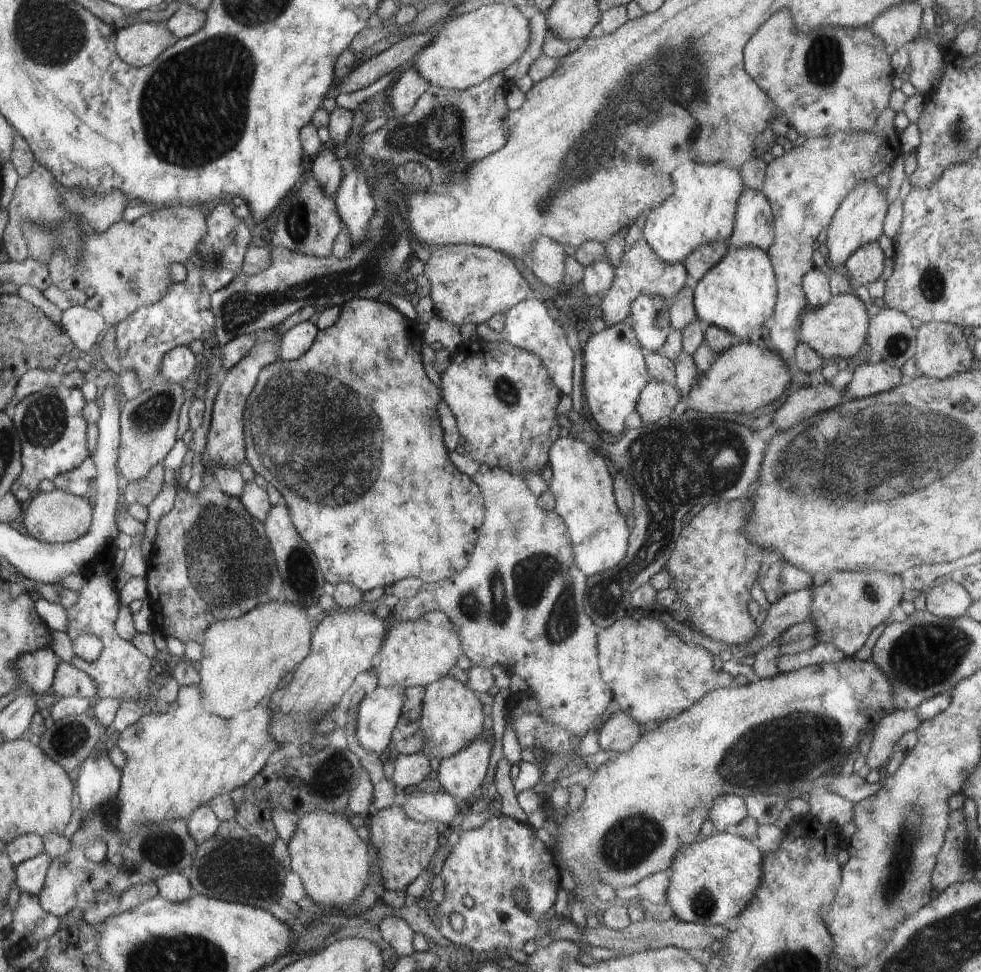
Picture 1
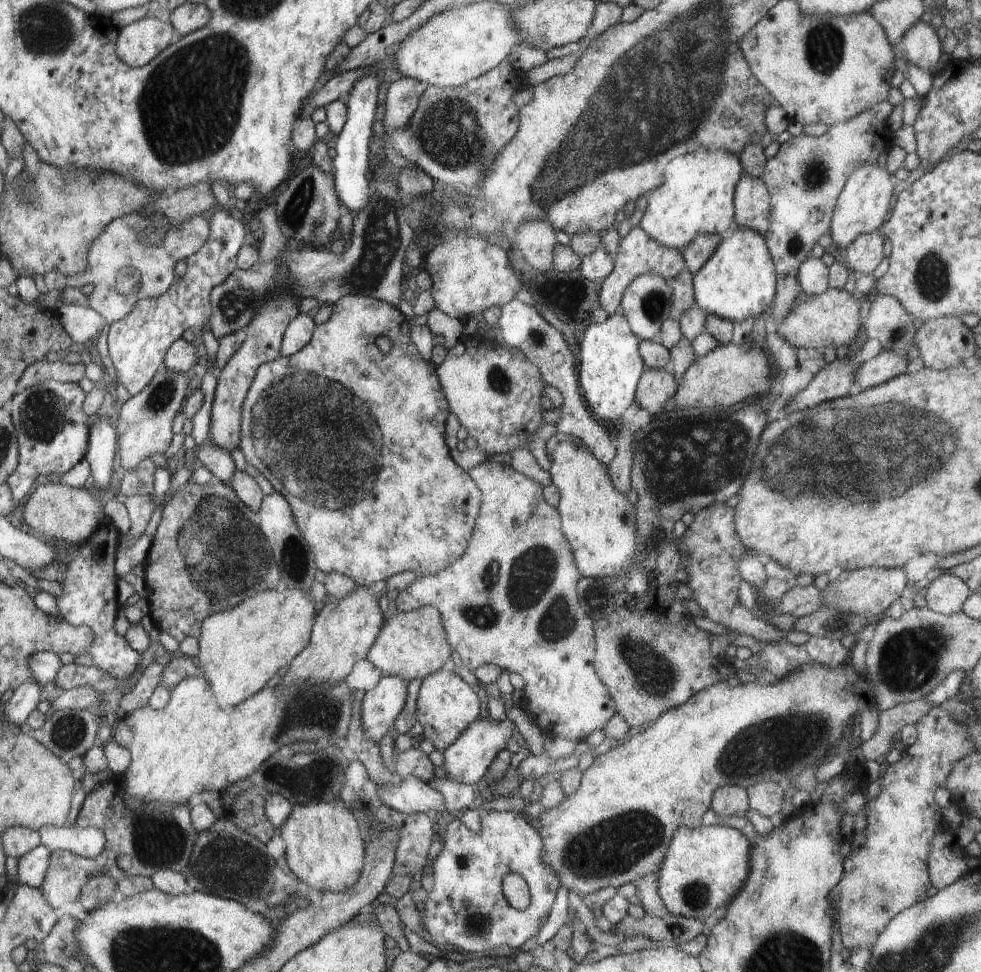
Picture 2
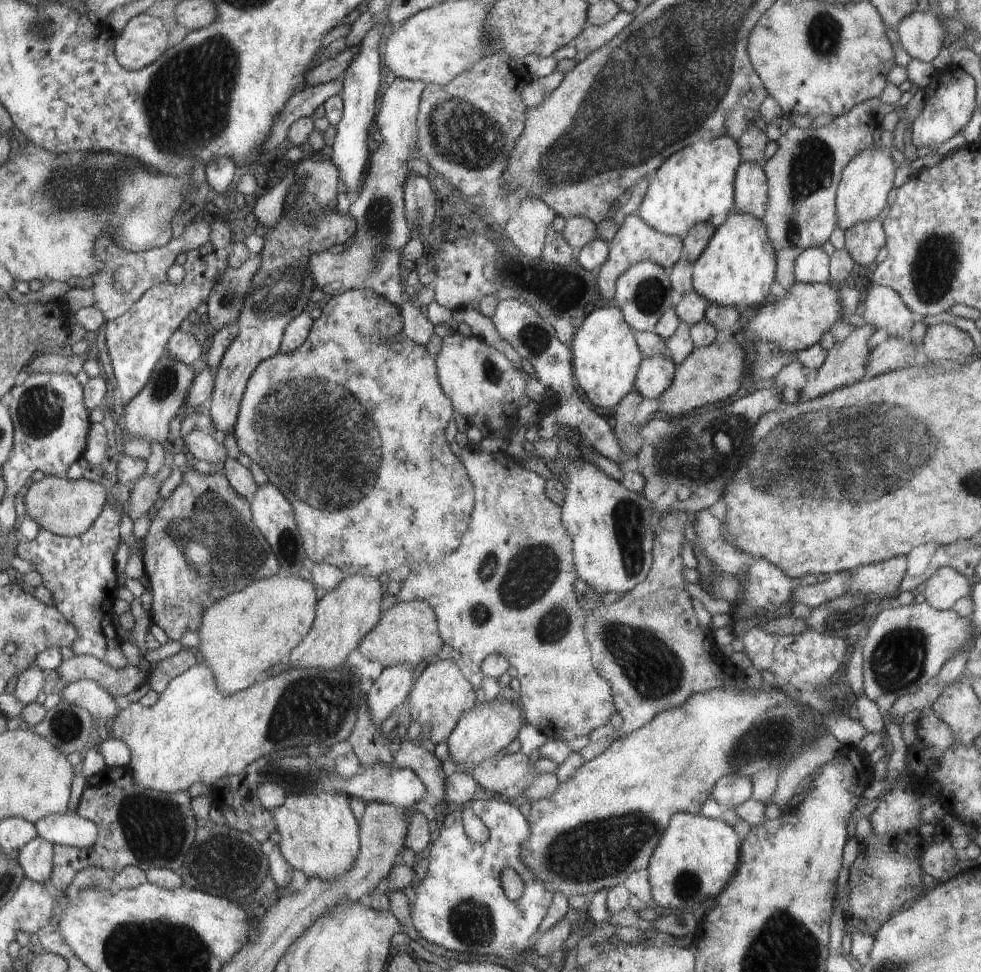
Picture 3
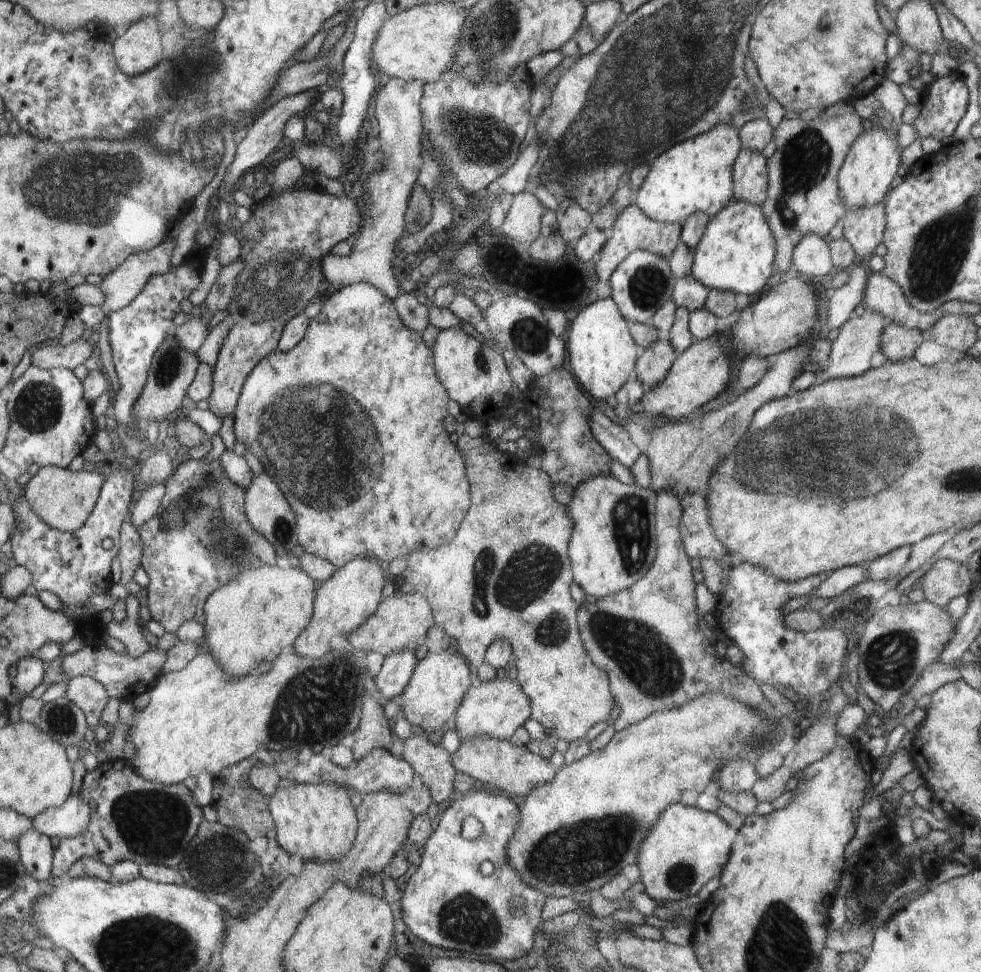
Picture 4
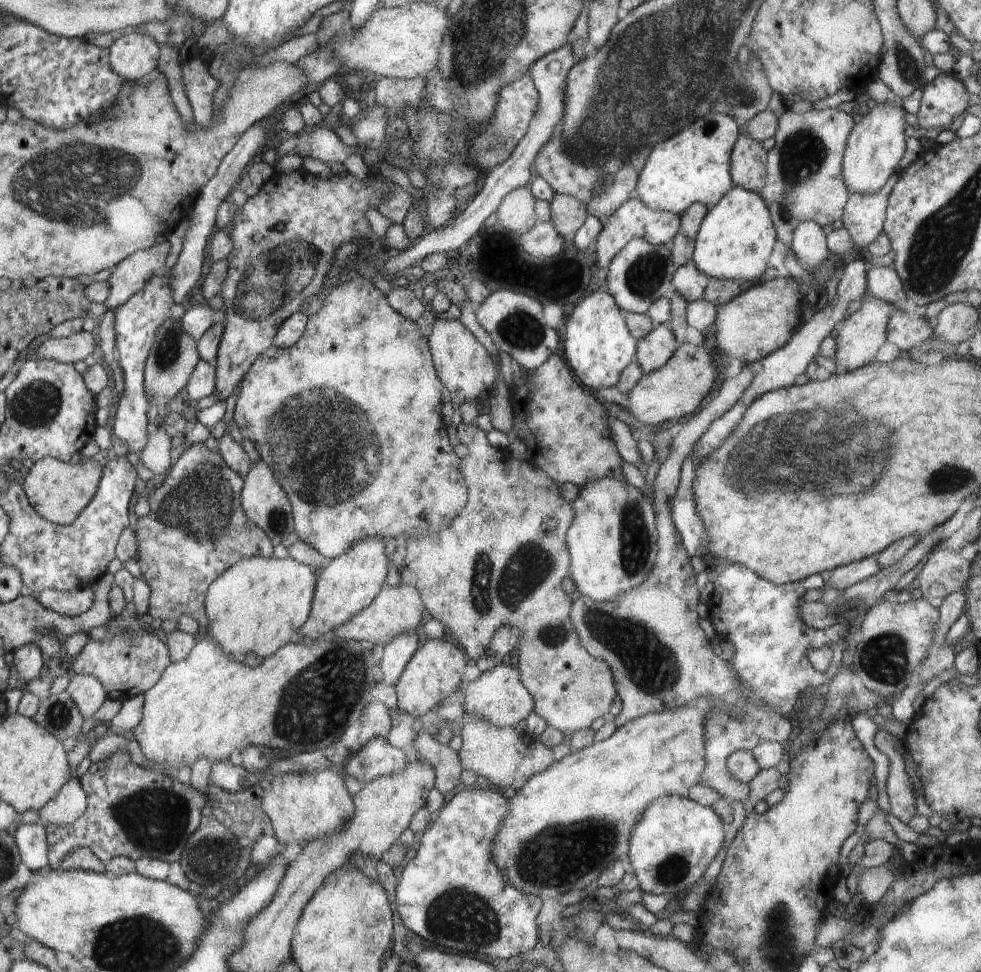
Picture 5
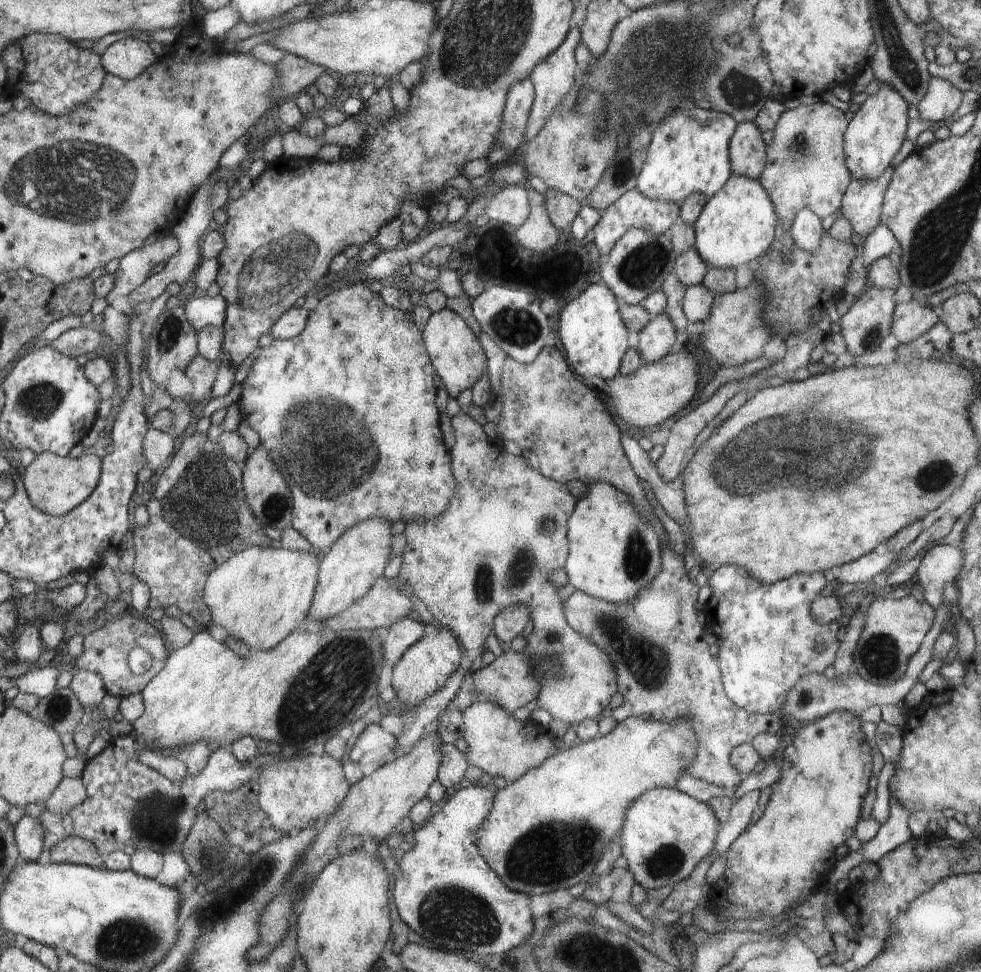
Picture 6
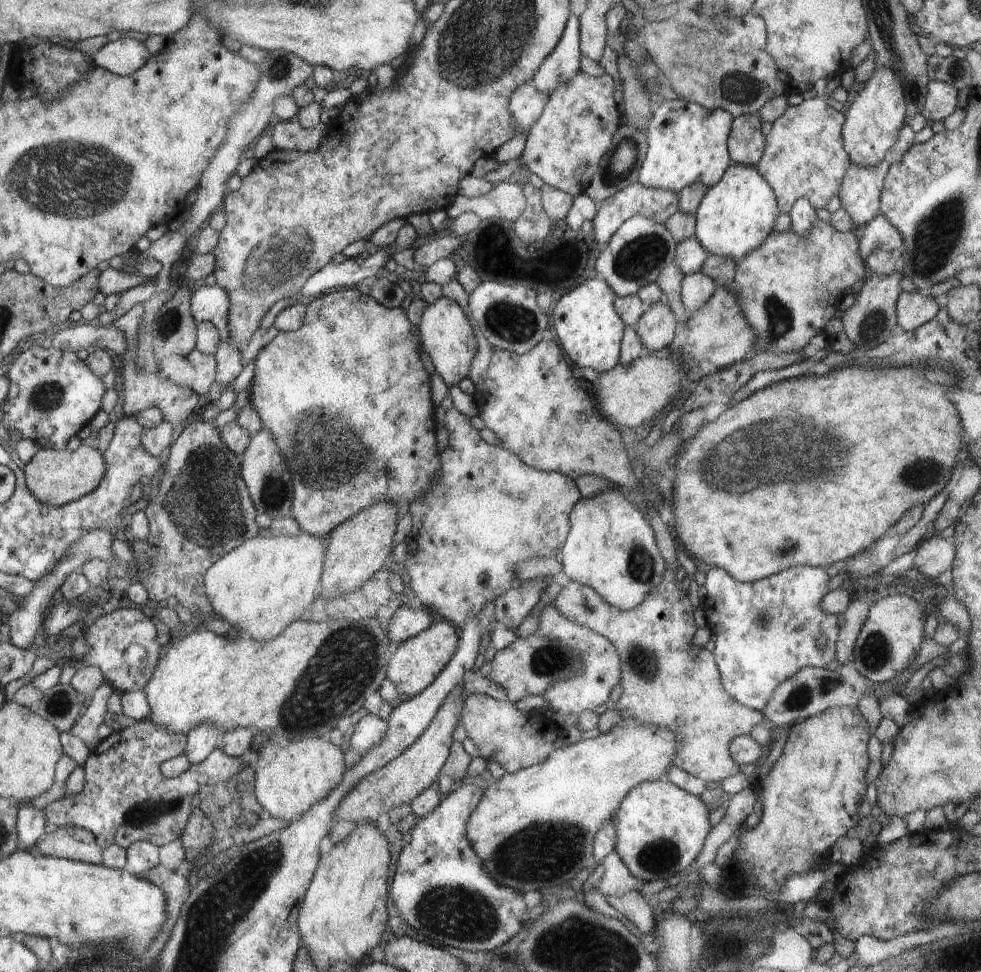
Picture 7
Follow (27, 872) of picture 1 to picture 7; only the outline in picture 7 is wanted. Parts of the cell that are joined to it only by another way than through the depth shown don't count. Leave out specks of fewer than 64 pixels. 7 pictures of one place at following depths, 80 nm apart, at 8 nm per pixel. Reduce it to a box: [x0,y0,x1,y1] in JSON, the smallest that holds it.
[17,806,46,850]

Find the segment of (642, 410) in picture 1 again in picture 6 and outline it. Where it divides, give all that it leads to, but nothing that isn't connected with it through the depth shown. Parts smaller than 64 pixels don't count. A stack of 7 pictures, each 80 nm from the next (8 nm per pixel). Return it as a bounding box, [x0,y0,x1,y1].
[635,312,676,363]

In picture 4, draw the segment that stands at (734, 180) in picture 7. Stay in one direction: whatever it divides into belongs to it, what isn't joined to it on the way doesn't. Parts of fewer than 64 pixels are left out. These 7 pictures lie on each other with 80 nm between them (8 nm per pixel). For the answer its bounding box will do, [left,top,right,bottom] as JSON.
[691,200,774,297]

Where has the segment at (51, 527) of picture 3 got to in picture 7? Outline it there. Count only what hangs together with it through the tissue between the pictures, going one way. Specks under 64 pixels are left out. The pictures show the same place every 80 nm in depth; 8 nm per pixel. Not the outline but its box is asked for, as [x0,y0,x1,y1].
[24,446,106,506]

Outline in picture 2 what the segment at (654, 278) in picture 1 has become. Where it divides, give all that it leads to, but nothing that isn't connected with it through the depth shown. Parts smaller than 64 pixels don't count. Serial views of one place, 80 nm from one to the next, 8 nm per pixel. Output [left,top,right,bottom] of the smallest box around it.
[597,226,687,317]

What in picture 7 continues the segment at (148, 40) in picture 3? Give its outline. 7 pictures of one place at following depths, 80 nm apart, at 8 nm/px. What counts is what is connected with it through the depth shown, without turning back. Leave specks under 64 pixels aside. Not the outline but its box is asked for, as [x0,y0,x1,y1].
[92,37,150,76]

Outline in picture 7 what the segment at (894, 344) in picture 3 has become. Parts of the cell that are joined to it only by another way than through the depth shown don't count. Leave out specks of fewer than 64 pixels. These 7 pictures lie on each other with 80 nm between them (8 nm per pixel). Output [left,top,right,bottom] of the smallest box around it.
[896,290,939,332]

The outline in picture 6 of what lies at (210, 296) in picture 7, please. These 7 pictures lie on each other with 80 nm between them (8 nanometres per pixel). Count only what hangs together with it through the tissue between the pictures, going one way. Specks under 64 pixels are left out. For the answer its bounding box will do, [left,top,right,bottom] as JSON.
[182,292,226,332]

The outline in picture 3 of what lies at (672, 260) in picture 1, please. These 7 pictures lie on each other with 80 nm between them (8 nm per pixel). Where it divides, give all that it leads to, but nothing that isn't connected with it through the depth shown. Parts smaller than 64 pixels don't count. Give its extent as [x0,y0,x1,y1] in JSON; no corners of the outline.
[636,136,742,239]

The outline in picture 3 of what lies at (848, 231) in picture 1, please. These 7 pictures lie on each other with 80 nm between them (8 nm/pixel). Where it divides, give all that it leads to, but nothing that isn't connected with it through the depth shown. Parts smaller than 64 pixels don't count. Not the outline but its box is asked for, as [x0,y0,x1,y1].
[836,143,896,231]

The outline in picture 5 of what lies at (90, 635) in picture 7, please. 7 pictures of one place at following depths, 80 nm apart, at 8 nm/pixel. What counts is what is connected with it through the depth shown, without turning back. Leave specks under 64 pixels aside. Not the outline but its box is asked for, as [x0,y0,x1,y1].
[70,628,170,702]

